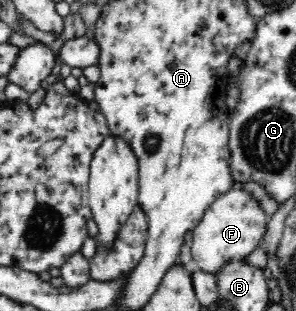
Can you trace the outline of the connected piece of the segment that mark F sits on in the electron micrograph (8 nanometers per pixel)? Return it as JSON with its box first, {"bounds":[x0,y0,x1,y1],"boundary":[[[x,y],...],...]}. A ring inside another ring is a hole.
{"bounds":[190,183,268,273],"boundary":[[[241,183],[236,184],[214,200],[193,229],[190,243],[192,258],[200,269],[210,273],[214,273],[226,260],[245,258],[266,235],[268,221],[259,199]]]}

